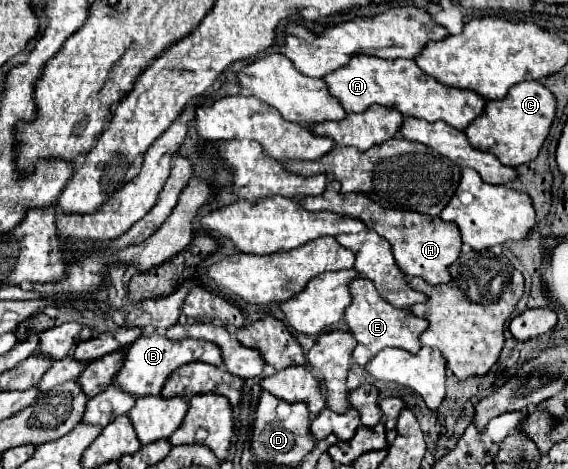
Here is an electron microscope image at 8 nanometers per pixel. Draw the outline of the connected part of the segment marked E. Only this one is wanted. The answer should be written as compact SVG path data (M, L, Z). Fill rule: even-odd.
M368 278L354 280L350 284L350 290L352 290L352 304L350 308L346 308L344 320L350 332L354 334L354 338L358 340L354 354L352 354L354 362L358 362L360 366L366 366L384 348L402 348L412 354L416 354L422 348L420 334L428 328L424 318L414 316L408 308L402 310L402 308L394 308L392 304L388 304L376 290L374 282L370 282Z

